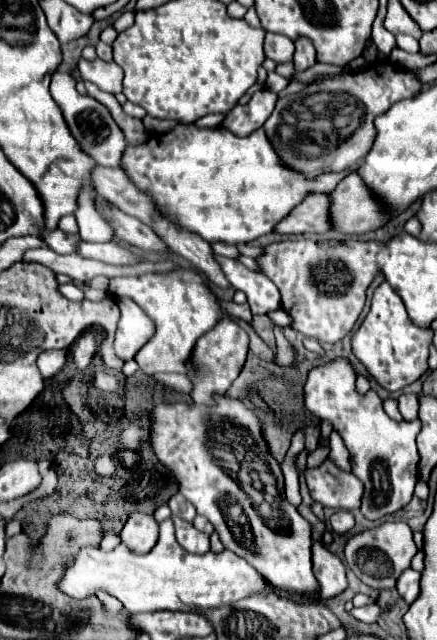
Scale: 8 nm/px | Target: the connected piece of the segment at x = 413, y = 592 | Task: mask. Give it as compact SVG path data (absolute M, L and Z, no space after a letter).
M407 568L397 580L397 592L405 602L413 602L419 596L419 572Z

